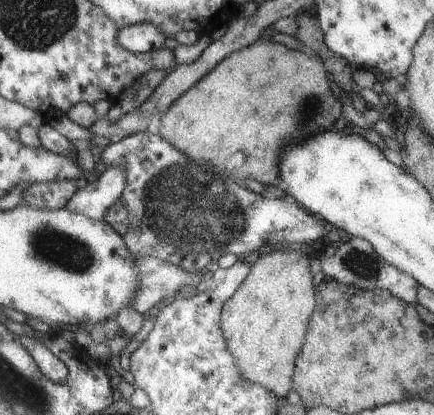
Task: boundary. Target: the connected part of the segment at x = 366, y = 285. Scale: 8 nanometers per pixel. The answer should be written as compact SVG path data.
M351 236L337 246L333 255L328 256L324 251L317 251L314 258L321 263L324 276L335 279L338 283L353 285L359 290L386 290L397 299L404 300L405 303L411 303L411 305L417 303L415 289L418 284L409 275L405 275L403 271L399 271L391 263L382 259L365 239Z

